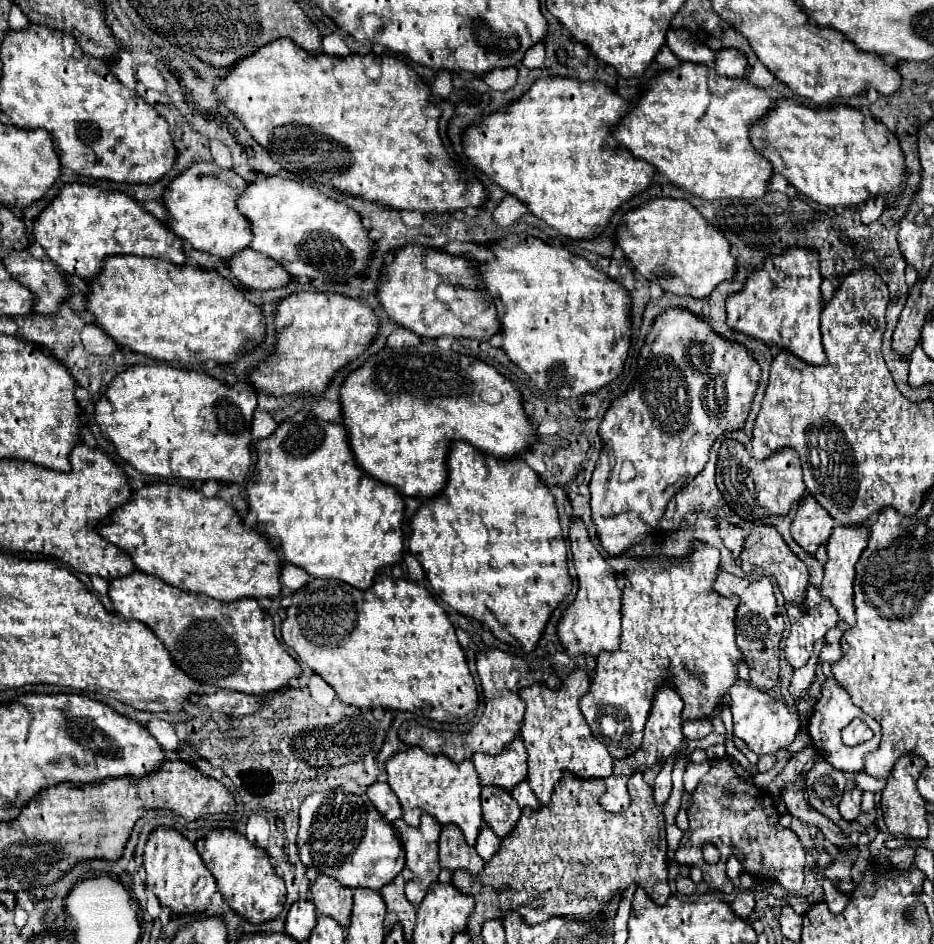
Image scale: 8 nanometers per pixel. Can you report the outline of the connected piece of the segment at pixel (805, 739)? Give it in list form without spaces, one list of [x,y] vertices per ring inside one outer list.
[[[800,730],[796,735],[795,741],[788,747],[789,759],[799,753],[799,751],[805,749],[805,747],[810,746],[810,741],[810,735]]]

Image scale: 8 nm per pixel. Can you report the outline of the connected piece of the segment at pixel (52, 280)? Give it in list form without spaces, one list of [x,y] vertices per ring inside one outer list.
[[[27,249],[11,251],[1,259],[5,269],[33,293],[35,313],[55,313],[69,295],[63,271],[51,261],[35,259]]]

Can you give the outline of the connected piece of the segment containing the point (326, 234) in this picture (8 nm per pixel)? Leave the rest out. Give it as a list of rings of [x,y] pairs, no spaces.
[[[257,175],[257,179],[247,183],[245,191],[237,197],[237,207],[245,219],[249,219],[253,233],[249,247],[275,259],[293,277],[345,283],[363,273],[367,259],[375,249],[353,209],[309,185],[271,175]]]

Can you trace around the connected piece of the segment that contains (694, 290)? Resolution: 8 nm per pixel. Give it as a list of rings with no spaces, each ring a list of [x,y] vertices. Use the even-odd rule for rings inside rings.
[[[653,197],[625,211],[617,225],[615,241],[623,249],[625,259],[637,267],[637,273],[675,295],[709,297],[709,293],[735,271],[735,259],[731,257],[725,235],[711,227],[685,199]]]

